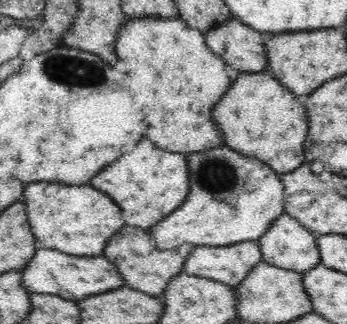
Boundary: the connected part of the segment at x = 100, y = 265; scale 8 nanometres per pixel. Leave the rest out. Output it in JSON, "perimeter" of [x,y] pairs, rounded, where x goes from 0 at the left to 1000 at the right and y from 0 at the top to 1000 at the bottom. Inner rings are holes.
{"perimeter":[[[115,759],[98,790],[61,836],[58,877],[86,904],[161,910],[173,920],[222,929],[346,889],[360,864],[337,836],[337,821],[297,787],[219,790],[190,787],[187,778]]]}

